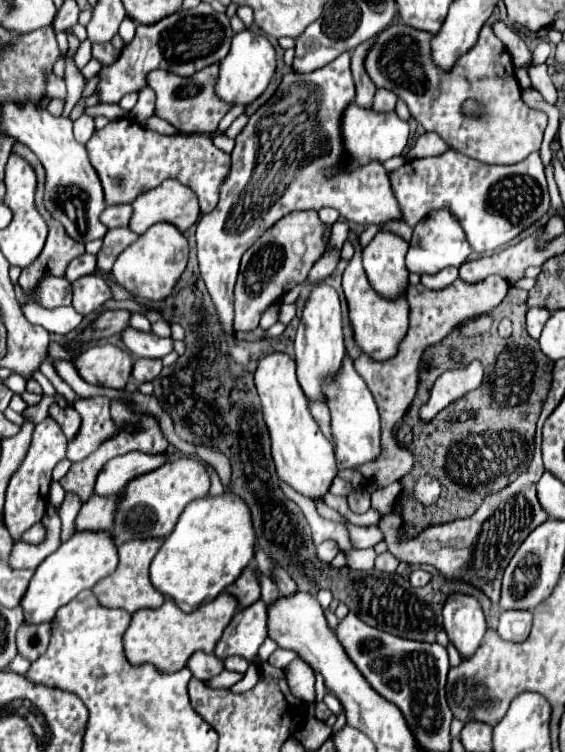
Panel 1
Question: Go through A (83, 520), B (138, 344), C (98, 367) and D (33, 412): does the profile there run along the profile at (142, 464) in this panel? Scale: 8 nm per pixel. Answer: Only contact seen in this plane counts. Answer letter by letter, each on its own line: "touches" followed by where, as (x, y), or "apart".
A: touches (105, 496)
B: apart
C: apart
D: apart

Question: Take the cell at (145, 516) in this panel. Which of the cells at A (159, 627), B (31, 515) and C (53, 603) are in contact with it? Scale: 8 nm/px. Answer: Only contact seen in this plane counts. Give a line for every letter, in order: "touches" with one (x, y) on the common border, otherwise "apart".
A: apart
B: apart
C: touches (113, 539)

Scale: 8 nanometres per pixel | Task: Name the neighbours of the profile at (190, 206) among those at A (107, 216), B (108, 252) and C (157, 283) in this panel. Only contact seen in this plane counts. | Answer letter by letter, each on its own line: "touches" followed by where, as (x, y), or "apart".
A: touches (131, 214)
B: touches (132, 231)
C: touches (165, 222)

